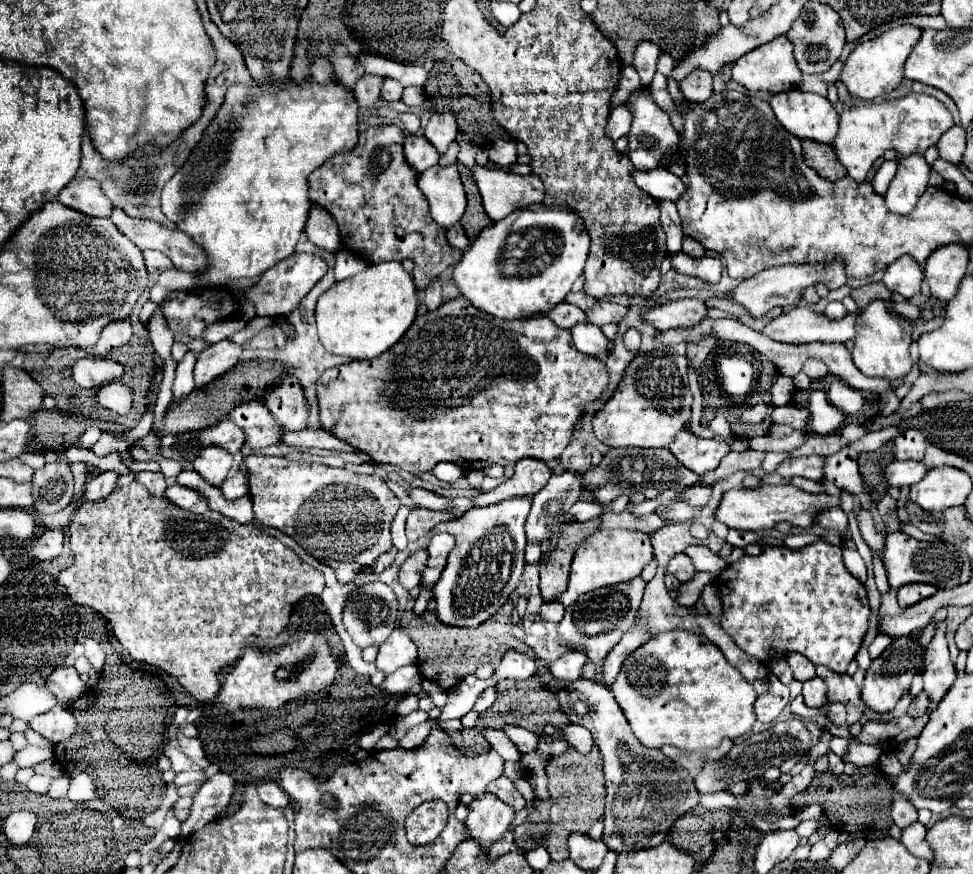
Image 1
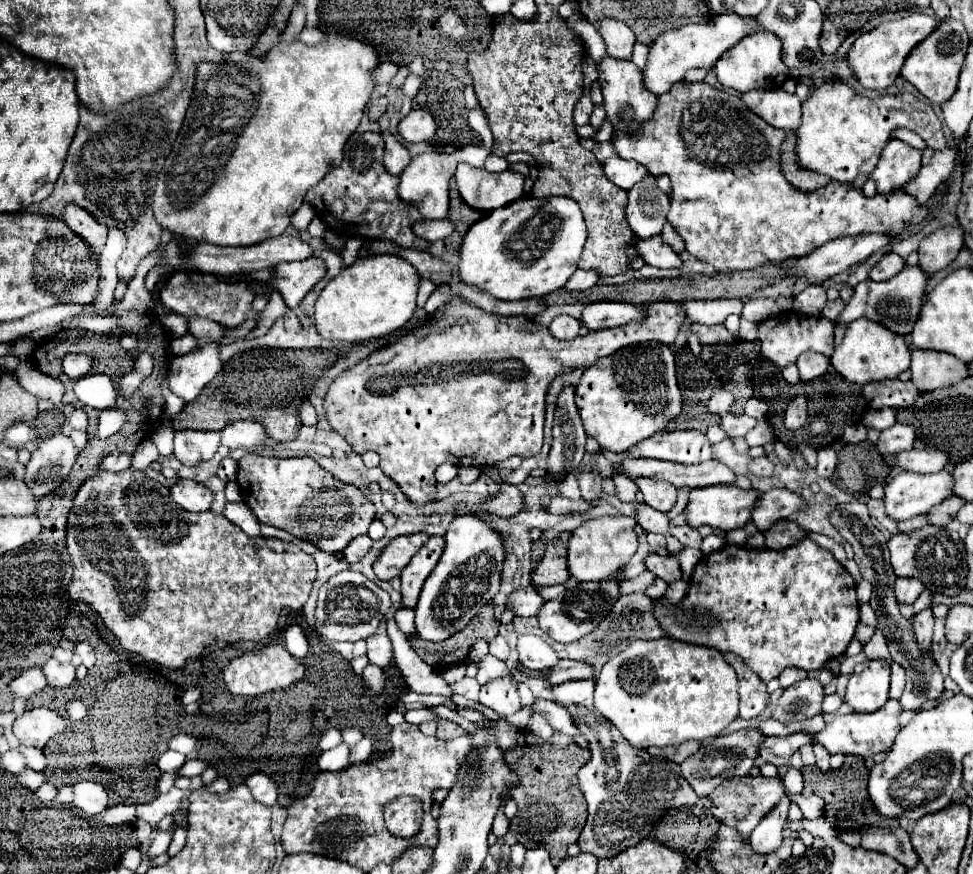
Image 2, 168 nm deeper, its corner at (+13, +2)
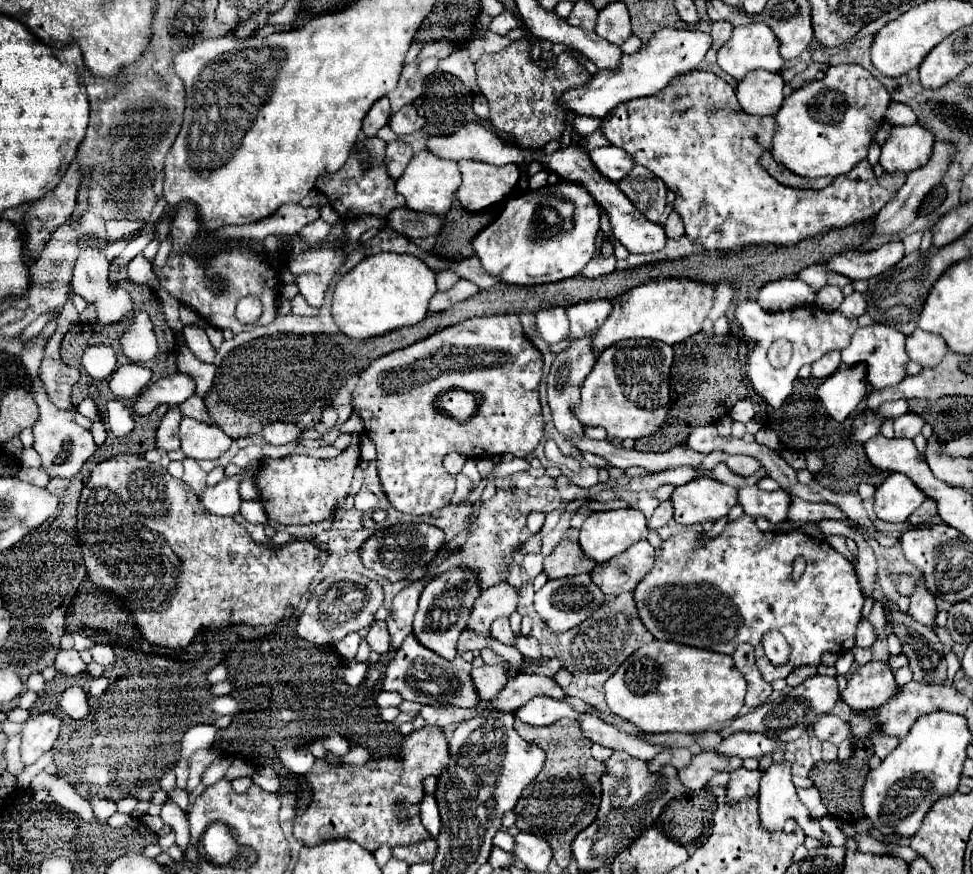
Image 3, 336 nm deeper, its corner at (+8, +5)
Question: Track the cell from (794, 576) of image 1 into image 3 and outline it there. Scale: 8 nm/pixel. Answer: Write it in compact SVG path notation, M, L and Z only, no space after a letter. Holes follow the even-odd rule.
M740 516L724 526L724 532L712 540L702 540L704 534L696 530L682 530L656 550L656 562L650 574L634 588L634 604L638 608L640 620L646 630L656 640L682 642L696 648L706 648L712 652L732 654L742 642L752 644L756 650L756 666L766 682L786 678L794 668L820 664L824 652L848 652L856 644L856 626L862 618L864 592L856 578L854 566L838 554L824 540L810 538L802 530L792 532L766 532L762 534L754 524L752 516ZM802 556L806 560L806 570L800 580L792 580L792 564ZM770 630L778 630L786 636L792 646L792 656L786 666L772 666L762 650L762 636Z

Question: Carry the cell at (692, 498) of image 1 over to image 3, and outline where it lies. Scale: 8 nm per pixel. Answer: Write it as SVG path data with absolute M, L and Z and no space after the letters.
M670 500L660 502L660 506L654 510L652 518L648 520L648 528L658 530L658 528L662 528L670 518L672 518L672 504L670 504Z

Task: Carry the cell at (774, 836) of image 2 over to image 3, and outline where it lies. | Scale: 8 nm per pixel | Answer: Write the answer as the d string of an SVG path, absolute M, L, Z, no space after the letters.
M772 762L760 778L760 814L764 828L782 828L788 818L794 818L806 836L822 838L818 820L812 820L808 809L798 800L790 780L790 762Z

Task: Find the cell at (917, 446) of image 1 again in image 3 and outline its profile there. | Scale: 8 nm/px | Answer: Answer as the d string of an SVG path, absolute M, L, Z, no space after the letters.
M908 412L908 414L904 414L904 416L900 416L900 418L894 420L896 438L914 438L916 434L920 434L922 426L924 426L922 416L912 414L912 412Z

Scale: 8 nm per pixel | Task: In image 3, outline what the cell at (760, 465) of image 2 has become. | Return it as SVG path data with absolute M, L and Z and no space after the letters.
M728 456L726 466L738 476L752 476L760 468L760 462L752 456Z

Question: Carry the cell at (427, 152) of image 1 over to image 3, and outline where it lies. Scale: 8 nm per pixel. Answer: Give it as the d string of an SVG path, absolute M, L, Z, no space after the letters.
M394 140L386 146L386 170L390 174L392 180L398 180L404 172L404 168L408 166L410 158L414 156L412 148L408 144L404 144L402 140Z

